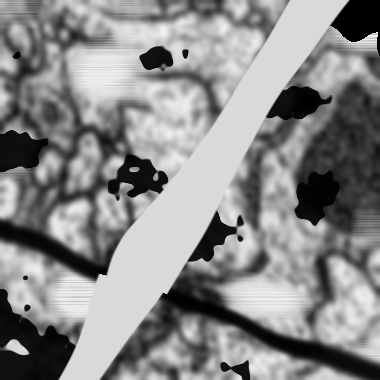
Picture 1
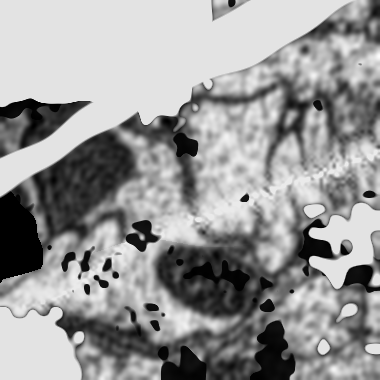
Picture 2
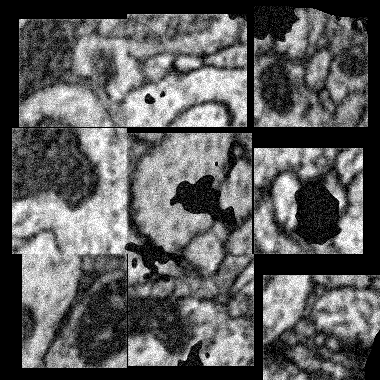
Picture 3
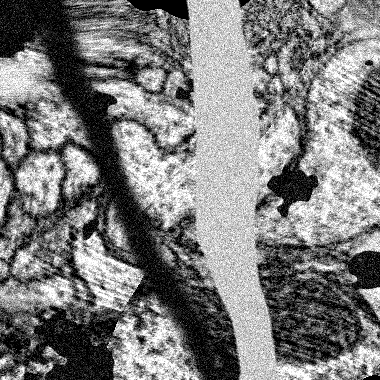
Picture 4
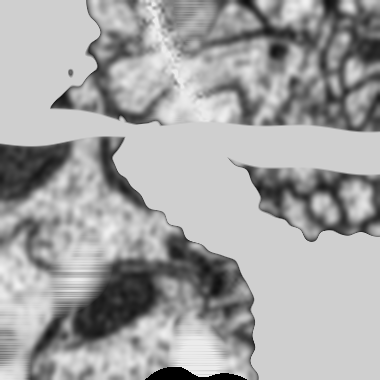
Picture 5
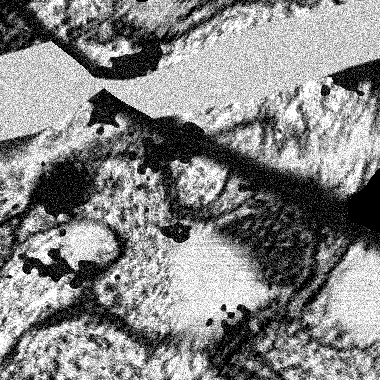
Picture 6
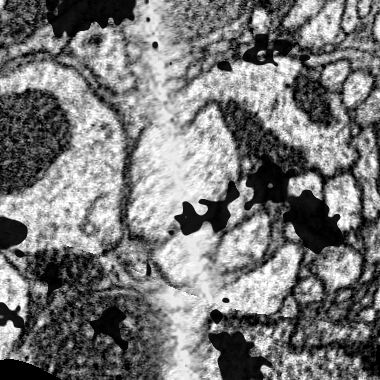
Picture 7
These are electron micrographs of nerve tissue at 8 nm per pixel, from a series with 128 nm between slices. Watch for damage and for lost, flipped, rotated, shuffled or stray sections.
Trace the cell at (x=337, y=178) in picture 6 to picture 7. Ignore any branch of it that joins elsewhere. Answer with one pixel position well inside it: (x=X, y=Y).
(x=342, y=195)

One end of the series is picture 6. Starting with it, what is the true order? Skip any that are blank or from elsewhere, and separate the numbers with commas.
6, 2, 1, 5, 3, 4, 7

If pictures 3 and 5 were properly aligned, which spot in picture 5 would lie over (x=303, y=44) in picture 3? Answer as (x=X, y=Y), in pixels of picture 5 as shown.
(x=312, y=27)

